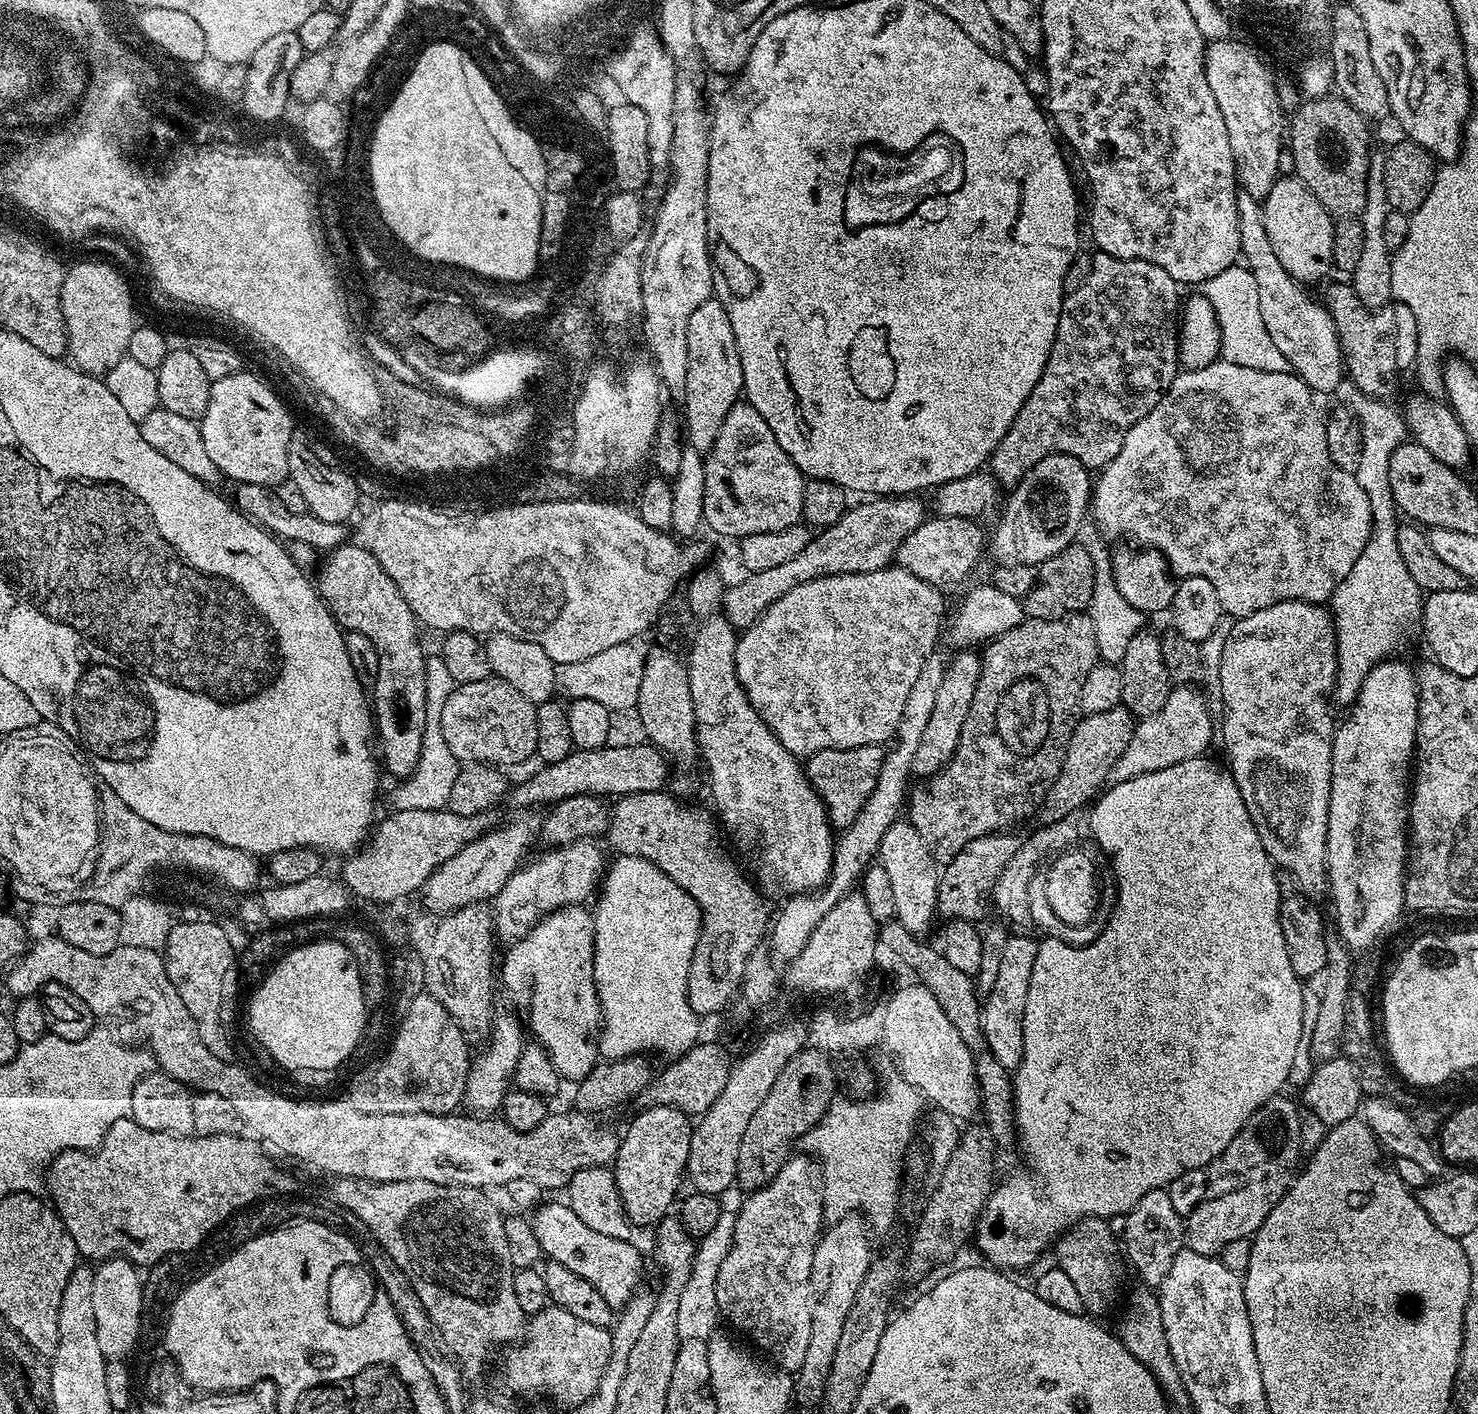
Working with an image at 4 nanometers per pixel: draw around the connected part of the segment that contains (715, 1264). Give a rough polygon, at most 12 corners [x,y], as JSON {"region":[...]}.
{"region":[[736,1212],[699,1237],[678,1298],[681,1340],[707,1340],[721,1323],[716,1283]]}

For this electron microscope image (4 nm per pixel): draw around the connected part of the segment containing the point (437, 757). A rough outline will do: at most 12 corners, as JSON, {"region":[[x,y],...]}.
{"region":[[438,654],[426,659],[426,734],[397,812],[447,809],[462,764],[439,723],[455,687]]}

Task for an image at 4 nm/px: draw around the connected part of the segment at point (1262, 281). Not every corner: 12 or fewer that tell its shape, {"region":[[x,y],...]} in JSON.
{"region":[[1236,196],[1241,257],[1275,347],[1313,393],[1344,354],[1333,316],[1286,273],[1264,209]]}

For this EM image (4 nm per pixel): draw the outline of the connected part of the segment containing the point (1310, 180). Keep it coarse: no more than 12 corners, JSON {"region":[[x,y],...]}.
{"region":[[1339,95],[1292,120],[1296,179],[1336,218],[1366,206],[1368,128]]}

